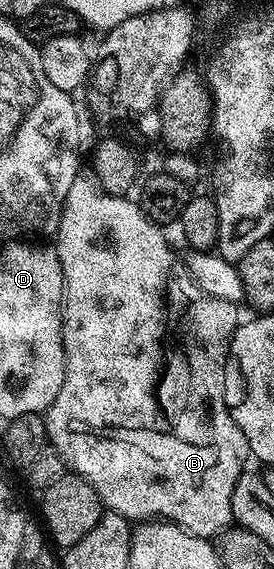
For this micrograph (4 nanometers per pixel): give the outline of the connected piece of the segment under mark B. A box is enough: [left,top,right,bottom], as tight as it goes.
[44,176,251,538]

